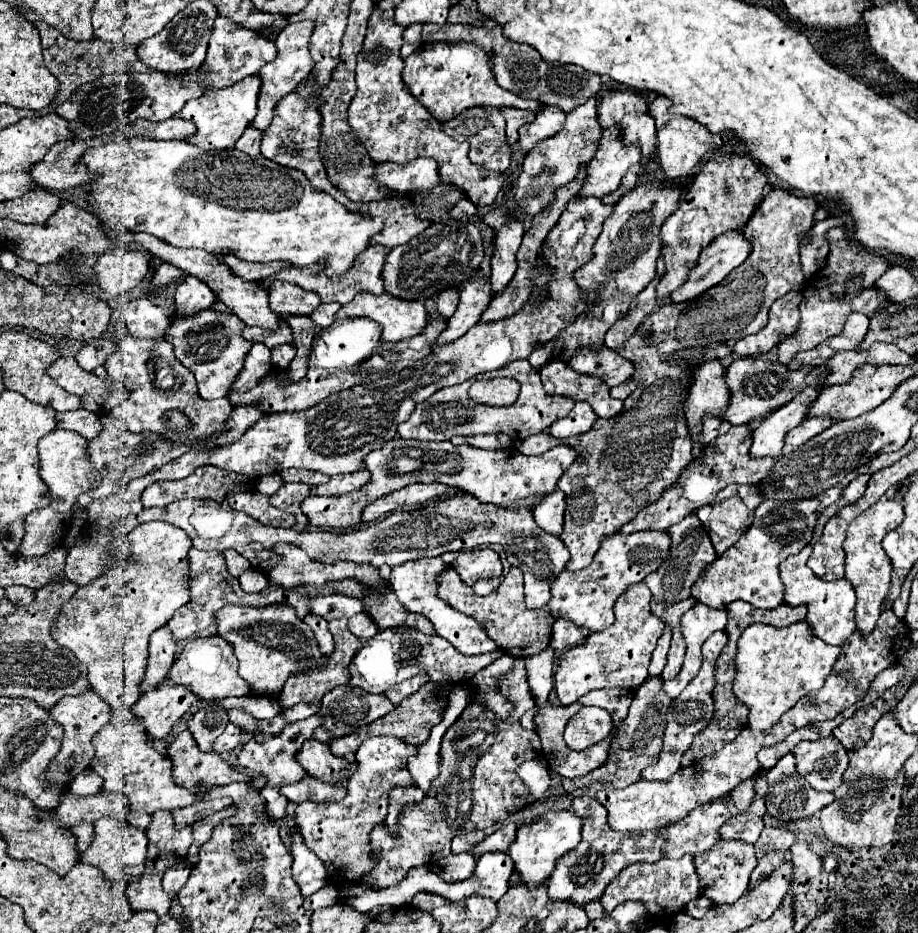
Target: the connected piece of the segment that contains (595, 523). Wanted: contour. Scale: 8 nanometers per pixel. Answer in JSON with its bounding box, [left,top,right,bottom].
[557,188,815,570]

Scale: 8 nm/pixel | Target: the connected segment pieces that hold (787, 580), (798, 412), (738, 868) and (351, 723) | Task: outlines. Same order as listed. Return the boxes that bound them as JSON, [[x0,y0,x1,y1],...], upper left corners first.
[[779,554,855,646],[751,386,819,458],[693,840,757,906],[313,684,395,744]]

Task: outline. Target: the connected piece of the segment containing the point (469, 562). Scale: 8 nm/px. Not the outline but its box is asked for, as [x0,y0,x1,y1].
[453,548,503,586]

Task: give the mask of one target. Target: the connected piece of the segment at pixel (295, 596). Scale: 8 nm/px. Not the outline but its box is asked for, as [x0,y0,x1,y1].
[167,548,311,642]

